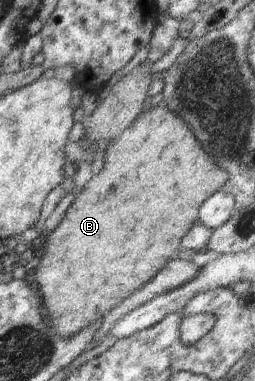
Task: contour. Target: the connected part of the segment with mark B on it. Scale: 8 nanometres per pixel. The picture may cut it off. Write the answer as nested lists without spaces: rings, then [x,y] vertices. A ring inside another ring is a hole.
[[[156,106],[156,108],[149,108],[145,114],[141,114],[134,120],[118,138],[110,141],[108,148],[106,148],[106,160],[104,160],[104,170],[102,174],[98,174],[94,180],[94,184],[86,184],[84,190],[76,196],[76,200],[72,202],[72,206],[66,211],[64,220],[56,226],[56,230],[50,234],[50,240],[48,240],[48,246],[45,248],[46,254],[40,262],[40,266],[36,269],[36,285],[41,303],[46,306],[48,310],[48,320],[51,322],[51,326],[54,332],[62,338],[70,338],[82,330],[86,330],[88,326],[92,326],[94,322],[103,320],[103,316],[112,310],[115,306],[118,306],[124,299],[134,294],[140,287],[144,286],[149,280],[152,280],[154,276],[164,268],[164,265],[170,259],[176,257],[176,251],[181,250],[181,240],[188,234],[188,231],[199,220],[200,205],[212,196],[215,192],[220,191],[228,180],[228,172],[222,170],[214,160],[212,156],[208,156],[208,152],[202,150],[202,146],[198,144],[198,140],[194,138],[192,130],[188,128],[188,124],[178,118],[174,112],[170,112],[168,108],[162,108],[162,106]]]

